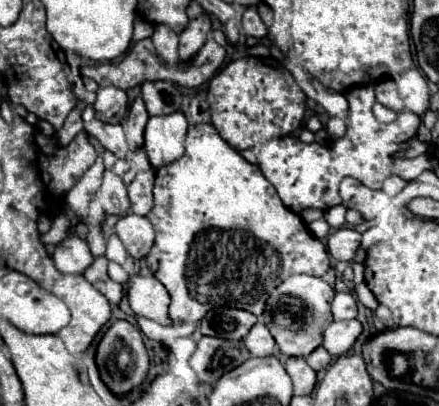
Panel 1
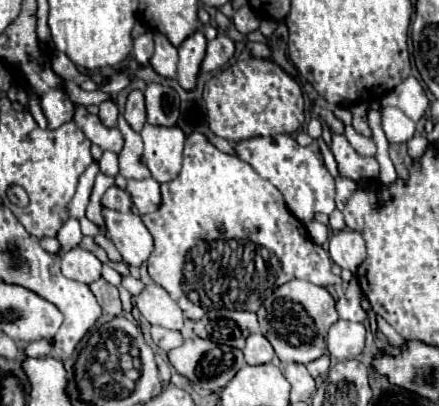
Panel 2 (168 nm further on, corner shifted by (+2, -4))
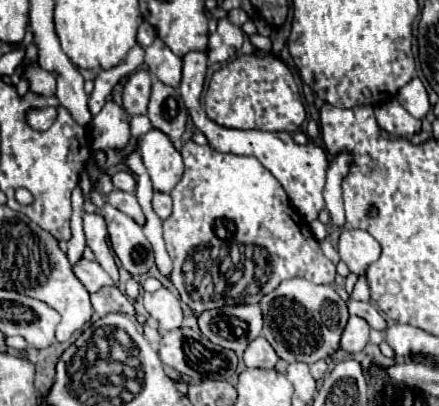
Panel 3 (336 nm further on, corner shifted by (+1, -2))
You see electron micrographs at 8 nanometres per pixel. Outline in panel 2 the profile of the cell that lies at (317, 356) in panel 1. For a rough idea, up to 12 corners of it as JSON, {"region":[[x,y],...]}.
{"region":[[327,355],[307,365],[313,377],[325,375],[329,371]]}

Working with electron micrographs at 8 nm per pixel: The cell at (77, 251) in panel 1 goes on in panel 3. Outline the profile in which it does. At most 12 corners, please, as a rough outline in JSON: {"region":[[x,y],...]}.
{"region":[[82,259],[74,275],[88,293],[114,287],[112,277],[96,261]]}

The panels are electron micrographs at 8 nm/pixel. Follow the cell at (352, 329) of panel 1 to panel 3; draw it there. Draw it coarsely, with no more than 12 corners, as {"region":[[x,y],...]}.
{"region":[[350,317],[340,347],[360,353],[368,343],[370,325]]}

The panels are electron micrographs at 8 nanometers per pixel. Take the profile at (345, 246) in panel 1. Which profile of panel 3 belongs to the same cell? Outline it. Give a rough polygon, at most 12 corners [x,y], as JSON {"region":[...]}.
{"region":[[344,229],[338,253],[352,273],[364,275],[380,257],[368,231]]}

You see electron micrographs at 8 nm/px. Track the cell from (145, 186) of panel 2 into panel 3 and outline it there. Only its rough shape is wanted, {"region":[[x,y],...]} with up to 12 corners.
{"region":[[154,193],[152,209],[160,219],[172,213],[172,197]]}

